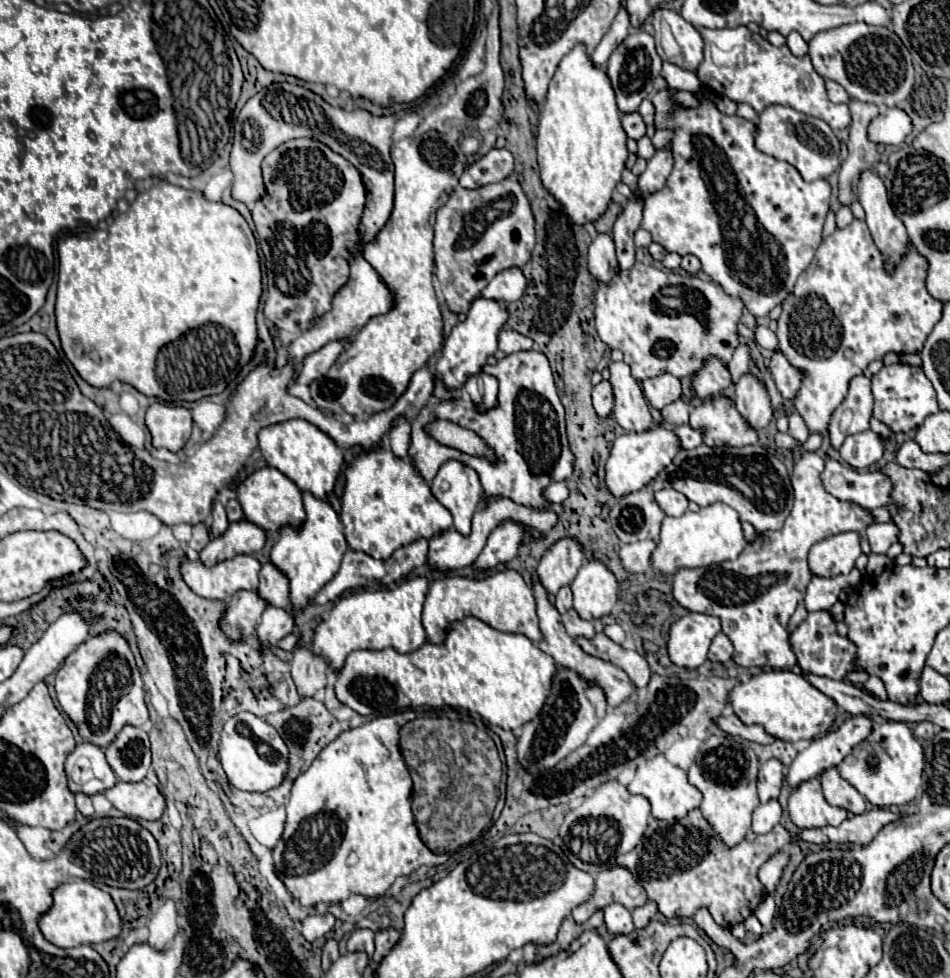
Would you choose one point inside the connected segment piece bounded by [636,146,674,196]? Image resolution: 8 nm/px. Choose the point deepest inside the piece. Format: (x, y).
(659, 167)

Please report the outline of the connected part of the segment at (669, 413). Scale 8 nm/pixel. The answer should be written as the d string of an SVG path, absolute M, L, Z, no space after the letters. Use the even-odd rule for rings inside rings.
M676 400L672 404L668 404L666 408L660 410L664 422L676 426L676 424L684 424L688 422L688 402L686 400Z

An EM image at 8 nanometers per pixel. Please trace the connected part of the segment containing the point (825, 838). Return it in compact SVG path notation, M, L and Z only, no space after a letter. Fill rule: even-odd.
M696 808L678 820L648 820L648 828L644 832L642 842L628 854L618 856L618 864L626 866L640 886L646 888L648 900L656 902L660 912L666 918L674 916L694 916L698 908L708 908L716 924L722 928L732 928L734 924L744 922L750 914L756 912L758 904L764 900L762 882L758 880L758 868L774 856L774 852L786 850L792 842L858 842L868 844L882 826L894 822L898 814L890 810L872 808L860 816L846 818L838 828L806 828L796 836L790 834L782 824L778 824L772 832L758 836L748 832L746 838L734 848L726 848L718 836L714 836L714 828L706 824L706 818Z

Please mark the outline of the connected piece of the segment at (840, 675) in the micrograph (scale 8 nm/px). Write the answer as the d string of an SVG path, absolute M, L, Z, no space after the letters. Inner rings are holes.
M810 612L808 618L794 632L790 632L790 646L798 658L798 666L816 676L846 680L850 672L862 672L862 668L856 664L858 656L854 642L848 636L840 636L836 632L836 620L830 612Z

